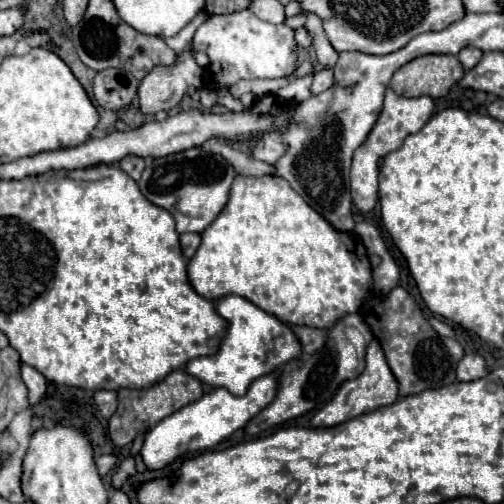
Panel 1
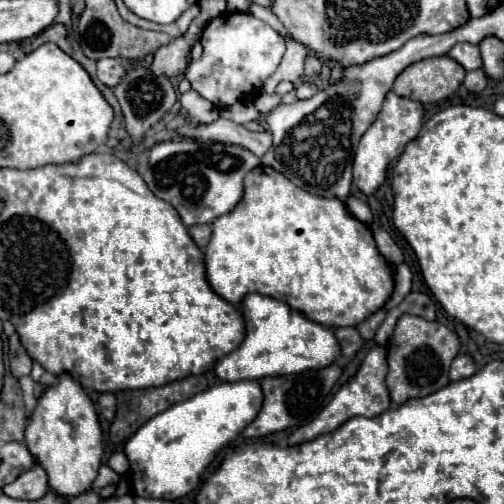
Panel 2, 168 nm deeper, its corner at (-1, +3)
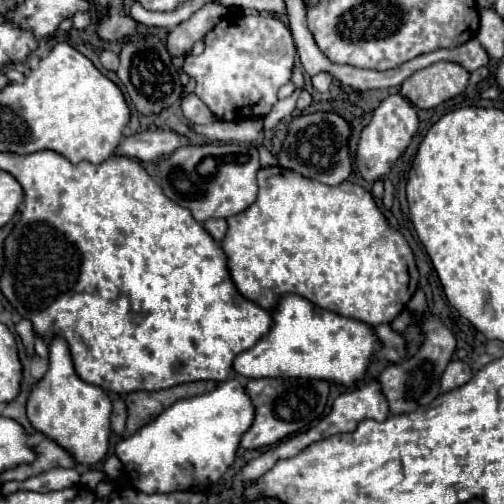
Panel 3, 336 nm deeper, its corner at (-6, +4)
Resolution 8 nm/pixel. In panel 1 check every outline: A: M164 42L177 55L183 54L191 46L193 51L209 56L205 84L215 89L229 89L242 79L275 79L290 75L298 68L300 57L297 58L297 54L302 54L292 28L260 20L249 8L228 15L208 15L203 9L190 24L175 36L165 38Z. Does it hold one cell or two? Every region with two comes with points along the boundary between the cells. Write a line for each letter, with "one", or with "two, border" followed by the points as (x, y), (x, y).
A: two, border (208, 15), (194, 31), (191, 45)

